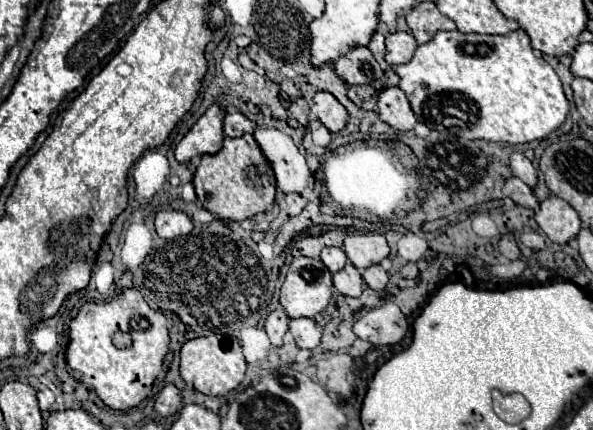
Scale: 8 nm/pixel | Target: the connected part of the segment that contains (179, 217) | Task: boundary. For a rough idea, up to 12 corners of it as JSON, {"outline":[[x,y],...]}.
{"outline":[[158,211],[156,233],[174,239],[192,233],[184,211]]}

